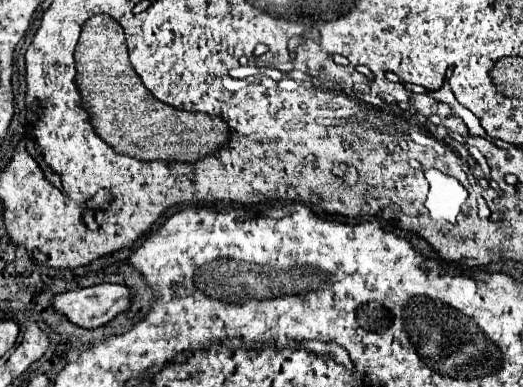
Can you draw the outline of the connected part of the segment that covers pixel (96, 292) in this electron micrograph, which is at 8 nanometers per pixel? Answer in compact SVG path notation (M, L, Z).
M98 284L52 298L52 308L64 314L74 326L92 330L128 310L132 292L120 284Z

